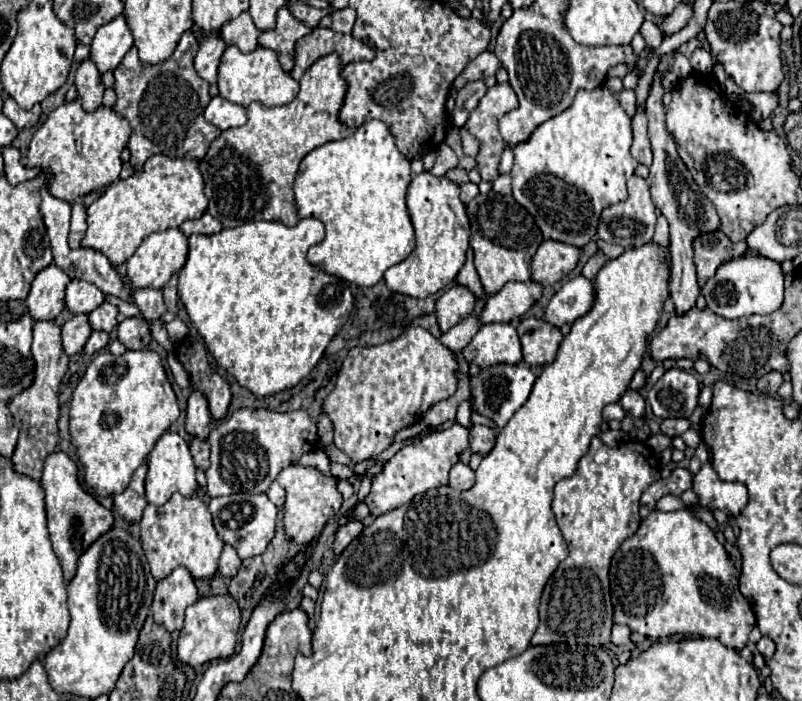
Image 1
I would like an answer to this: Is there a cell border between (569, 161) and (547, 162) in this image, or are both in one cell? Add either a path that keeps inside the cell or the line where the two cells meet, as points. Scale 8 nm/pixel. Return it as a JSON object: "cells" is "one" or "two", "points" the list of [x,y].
{"cells":"one","points":[[559,168]]}

